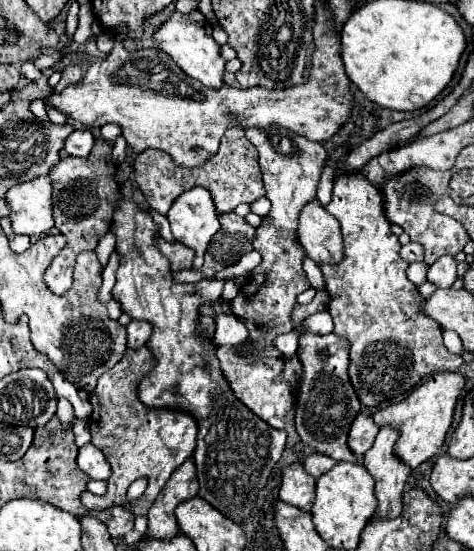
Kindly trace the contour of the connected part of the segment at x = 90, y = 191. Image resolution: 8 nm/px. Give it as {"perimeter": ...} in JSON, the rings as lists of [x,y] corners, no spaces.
{"perimeter":[[[102,137],[96,139],[88,157],[66,157],[52,167],[50,179],[54,185],[54,221],[56,229],[68,239],[68,245],[46,271],[46,285],[52,289],[52,293],[62,295],[72,287],[76,255],[80,251],[94,251],[100,237],[106,235],[112,227],[112,215],[120,201],[116,171],[118,165],[112,161],[112,147]]]}

